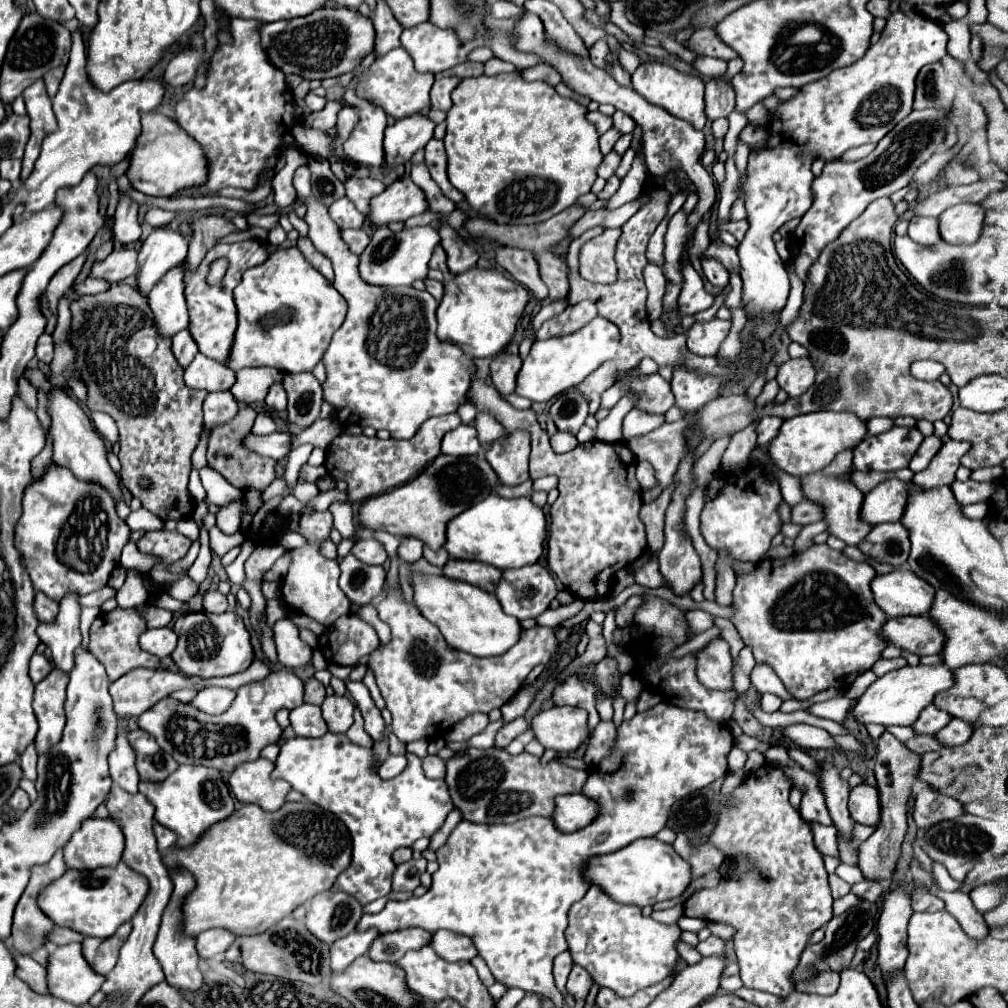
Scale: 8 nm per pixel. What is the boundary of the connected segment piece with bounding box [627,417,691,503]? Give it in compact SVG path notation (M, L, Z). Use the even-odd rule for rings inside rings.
M691 417L677 423L663 423L647 435L627 439L629 449L637 459L645 459L653 465L657 487L643 491L643 503L653 503L673 481L677 463L687 451L685 429L691 425Z

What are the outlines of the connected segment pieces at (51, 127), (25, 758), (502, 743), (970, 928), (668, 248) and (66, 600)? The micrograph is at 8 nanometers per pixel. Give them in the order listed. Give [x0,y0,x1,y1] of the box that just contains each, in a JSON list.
[[21,79,57,179],[19,745,37,781],[495,717,529,747],[931,883,989,941],[665,208,689,285],[37,593,81,673]]

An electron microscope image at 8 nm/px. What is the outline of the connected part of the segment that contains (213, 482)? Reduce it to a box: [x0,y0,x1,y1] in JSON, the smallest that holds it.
[199,467,243,505]

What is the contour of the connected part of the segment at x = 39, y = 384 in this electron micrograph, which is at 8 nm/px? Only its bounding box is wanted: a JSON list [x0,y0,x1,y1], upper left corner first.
[25,367,131,521]

